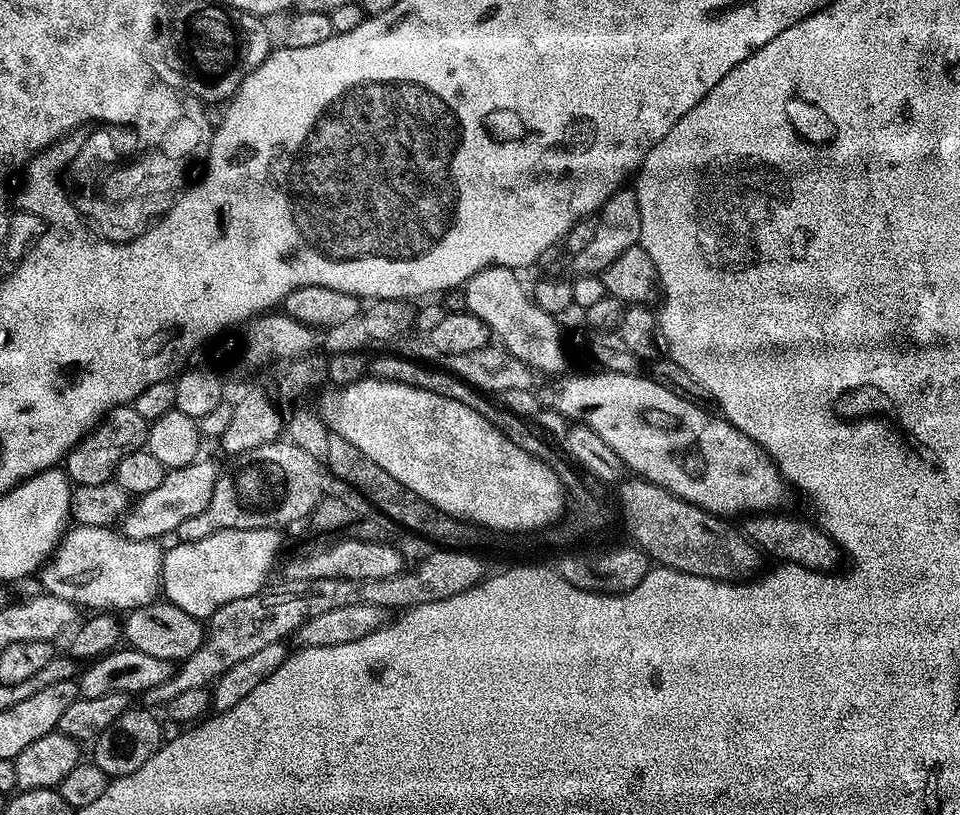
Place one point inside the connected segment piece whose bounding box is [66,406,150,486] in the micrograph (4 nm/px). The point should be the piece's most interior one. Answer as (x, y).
(93, 460)

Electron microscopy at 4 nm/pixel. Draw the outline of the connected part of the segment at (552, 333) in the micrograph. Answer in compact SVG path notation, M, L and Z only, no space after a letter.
M496 265L479 271L464 285L466 310L486 322L491 340L502 343L505 350L533 371L560 374L568 366L561 321L530 300L518 276L515 269Z

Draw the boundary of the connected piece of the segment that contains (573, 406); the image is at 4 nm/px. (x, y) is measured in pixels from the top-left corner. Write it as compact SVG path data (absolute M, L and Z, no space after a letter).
M596 370L590 376L572 376L557 390L554 407L570 422L582 421L590 426L622 458L629 473L636 472L632 474L715 516L768 514L779 509L776 507L784 500L786 481L763 446L742 434L730 421L711 416L708 408L699 408L686 398L678 398L678 394L647 375Z

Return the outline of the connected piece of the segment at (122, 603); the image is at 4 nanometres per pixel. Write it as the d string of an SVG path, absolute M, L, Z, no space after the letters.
M77 525L69 529L57 545L53 556L41 569L40 578L44 590L58 599L68 601L73 606L86 606L90 609L104 612L129 612L144 605L155 603L161 595L162 566L164 565L164 550L159 541L146 539L130 539L113 527Z

